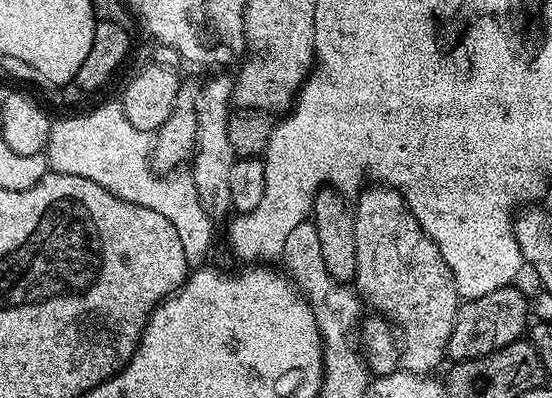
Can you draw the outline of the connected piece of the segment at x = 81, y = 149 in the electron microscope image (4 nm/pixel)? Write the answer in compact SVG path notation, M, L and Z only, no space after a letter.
M120 101L105 102L91 110L61 116L58 122L56 119L50 125L49 142L44 148L48 165L59 174L95 180L95 184L107 188L107 192L131 204L139 204L143 208L159 212L159 216L173 218L173 186L165 179L168 177L159 176L150 161L150 135L139 132L139 128L132 126Z

